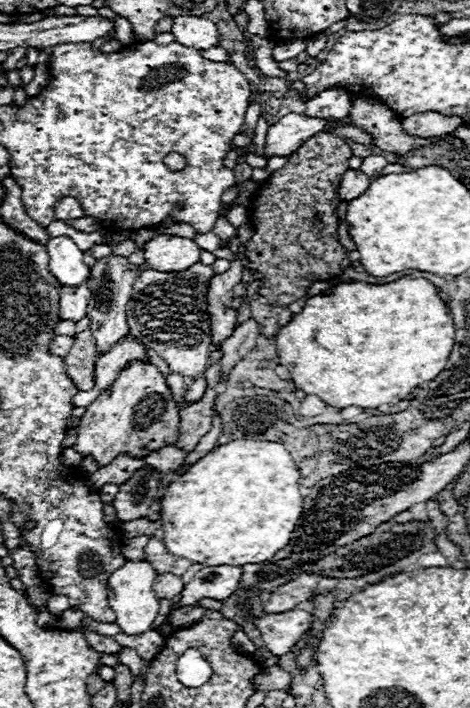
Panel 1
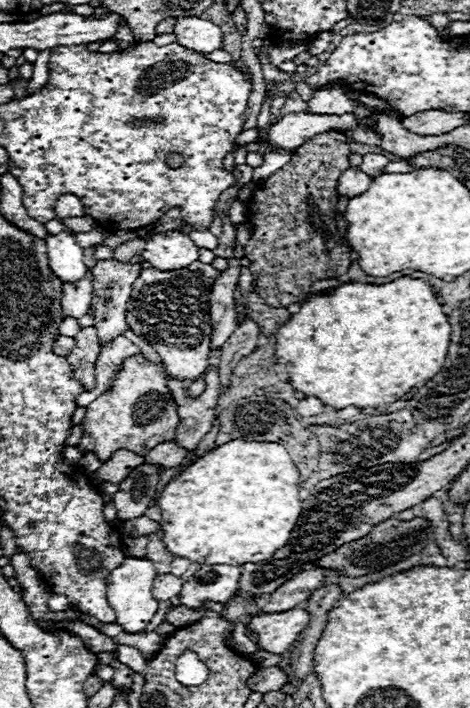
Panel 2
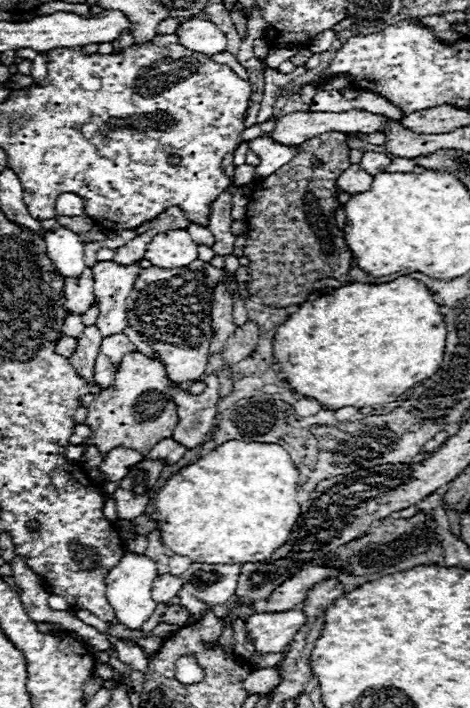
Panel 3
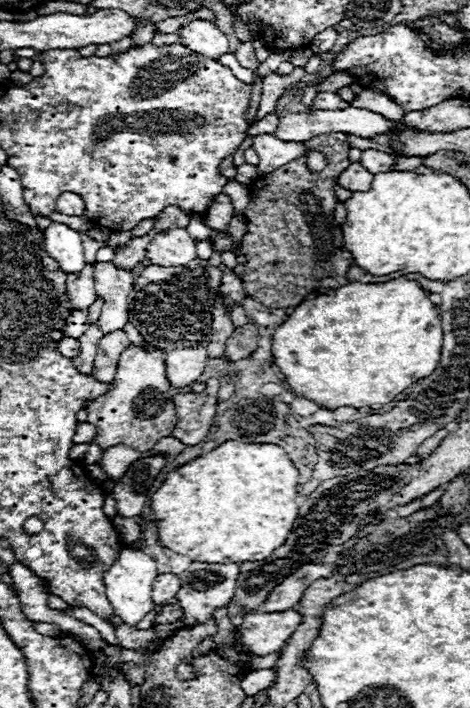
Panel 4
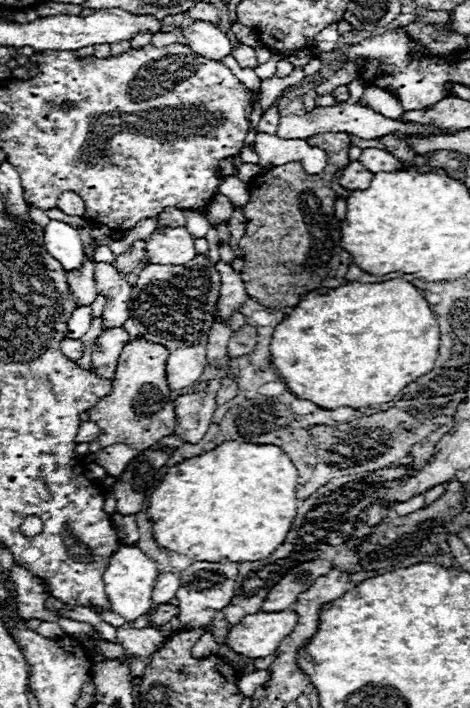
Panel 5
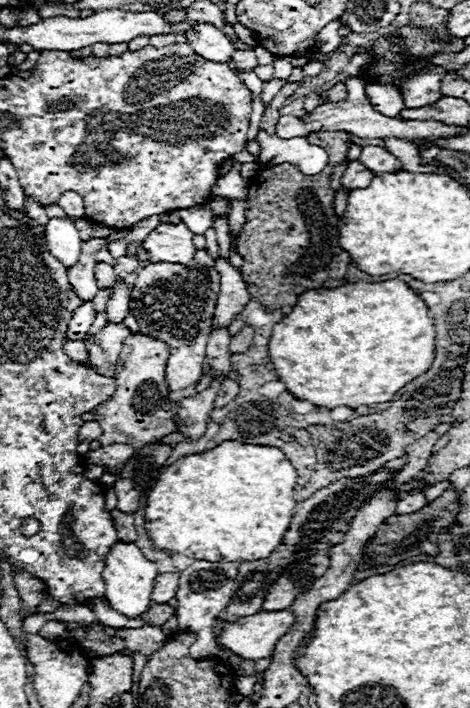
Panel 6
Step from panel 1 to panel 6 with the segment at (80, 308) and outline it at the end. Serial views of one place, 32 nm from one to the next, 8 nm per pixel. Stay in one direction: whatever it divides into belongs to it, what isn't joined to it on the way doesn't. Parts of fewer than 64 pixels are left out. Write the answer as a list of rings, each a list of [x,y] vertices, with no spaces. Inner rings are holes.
[[[90,238],[86,242],[82,242],[82,256],[80,262],[74,264],[74,268],[68,270],[68,280],[74,288],[74,292],[86,302],[86,300],[94,300],[98,286],[96,286],[96,278],[94,278],[94,266],[96,266],[96,252],[100,248],[104,248],[108,242],[104,238]]]

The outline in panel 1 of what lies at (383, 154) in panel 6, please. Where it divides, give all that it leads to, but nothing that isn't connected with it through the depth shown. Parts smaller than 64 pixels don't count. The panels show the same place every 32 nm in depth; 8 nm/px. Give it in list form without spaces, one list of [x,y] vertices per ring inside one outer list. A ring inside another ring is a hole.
[[[366,156],[360,170],[366,172],[370,178],[376,178],[386,164],[388,164],[388,160],[384,156]]]

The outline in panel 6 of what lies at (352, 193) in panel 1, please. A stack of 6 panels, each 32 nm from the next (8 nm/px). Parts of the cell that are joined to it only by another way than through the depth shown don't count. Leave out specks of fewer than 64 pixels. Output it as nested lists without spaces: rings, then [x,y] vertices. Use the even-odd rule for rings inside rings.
[[[352,160],[348,162],[348,168],[344,170],[344,176],[342,176],[342,188],[348,188],[348,190],[354,190],[354,188],[366,188],[372,180],[372,172],[358,160]]]

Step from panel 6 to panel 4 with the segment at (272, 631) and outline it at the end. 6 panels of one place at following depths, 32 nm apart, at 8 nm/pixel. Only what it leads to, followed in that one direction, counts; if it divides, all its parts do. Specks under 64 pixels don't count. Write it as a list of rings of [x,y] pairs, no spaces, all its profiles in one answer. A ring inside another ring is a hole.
[[[296,610],[286,612],[256,612],[244,616],[242,626],[238,628],[244,654],[266,656],[278,652],[282,644],[298,628],[302,616]]]

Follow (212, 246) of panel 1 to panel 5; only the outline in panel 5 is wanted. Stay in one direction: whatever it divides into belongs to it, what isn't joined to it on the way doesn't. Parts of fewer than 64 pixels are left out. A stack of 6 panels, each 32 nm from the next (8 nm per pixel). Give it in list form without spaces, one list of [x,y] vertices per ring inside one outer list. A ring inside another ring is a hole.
[[[206,208],[204,210],[184,210],[184,218],[186,218],[186,228],[194,238],[206,236],[206,232],[212,228]]]

